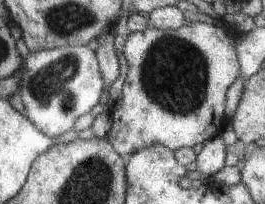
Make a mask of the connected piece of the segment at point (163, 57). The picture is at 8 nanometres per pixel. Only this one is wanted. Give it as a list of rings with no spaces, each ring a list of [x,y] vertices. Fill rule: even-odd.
[[[187,22],[187,24],[176,28],[175,30],[167,29],[161,30],[153,26],[147,27],[145,32],[135,31],[128,35],[125,42],[123,53],[125,55],[128,64],[128,74],[123,81],[121,100],[110,110],[112,117],[111,130],[104,136],[105,140],[108,140],[113,148],[123,157],[127,158],[133,154],[138,148],[160,144],[170,148],[172,151],[179,150],[181,147],[193,147],[195,144],[203,144],[212,138],[215,138],[225,128],[229,118],[225,115],[225,94],[227,94],[227,88],[233,84],[233,81],[240,76],[240,64],[236,53],[236,44],[241,36],[241,32],[236,30],[237,33],[229,32],[227,28],[216,26],[213,24],[203,22]]]

